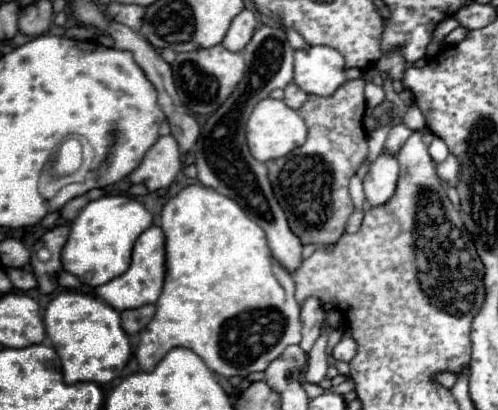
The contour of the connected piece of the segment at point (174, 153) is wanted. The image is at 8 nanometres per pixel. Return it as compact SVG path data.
M161 136L145 154L139 168L129 176L133 184L145 184L149 190L167 188L179 174L179 146L175 138Z

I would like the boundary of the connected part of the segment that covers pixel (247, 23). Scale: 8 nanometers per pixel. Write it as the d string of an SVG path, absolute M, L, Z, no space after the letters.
M243 10L239 16L235 16L235 20L231 22L225 38L223 38L223 46L231 52L241 52L245 50L247 42L251 40L251 34L255 34L257 28L257 18L251 10Z

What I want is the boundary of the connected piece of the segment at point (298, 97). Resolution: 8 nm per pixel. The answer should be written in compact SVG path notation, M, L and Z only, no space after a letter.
M293 82L285 86L285 98L283 98L283 102L285 102L287 106L291 106L293 110L297 110L297 108L301 108L301 104L303 104L305 100L307 100L307 94L305 94L303 90L299 90Z

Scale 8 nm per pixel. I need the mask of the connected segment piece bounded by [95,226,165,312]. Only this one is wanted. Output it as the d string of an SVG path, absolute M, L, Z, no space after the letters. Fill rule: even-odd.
M161 226L147 228L135 242L133 248L133 260L125 274L113 278L111 282L95 288L95 296L105 300L115 310L127 310L127 308L139 308L145 304L155 304L163 290L163 274L165 274L165 254L163 254L163 230Z

